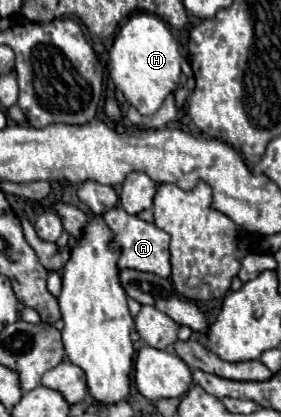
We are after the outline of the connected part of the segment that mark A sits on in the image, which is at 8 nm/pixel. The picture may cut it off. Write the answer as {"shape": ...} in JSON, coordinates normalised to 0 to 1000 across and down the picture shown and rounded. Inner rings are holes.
{"shape":[[[399,499],[363,523],[391,542],[391,552],[413,561],[406,590],[434,600],[427,624],[420,624],[420,638],[434,647],[470,643],[470,647],[498,647],[498,652],[541,652],[577,667],[605,662],[605,604],[598,604],[605,566],[584,552],[569,552],[555,537],[512,532],[491,518],[456,513],[441,499]]]}

